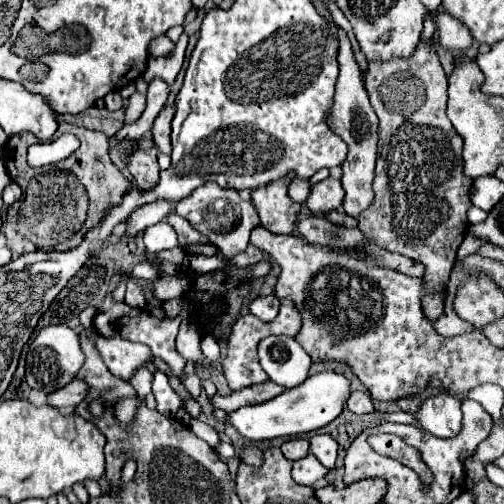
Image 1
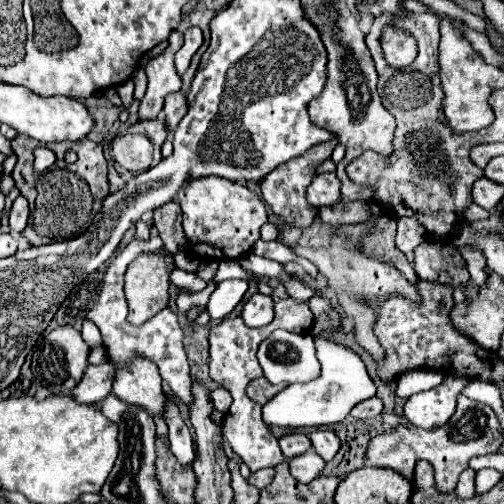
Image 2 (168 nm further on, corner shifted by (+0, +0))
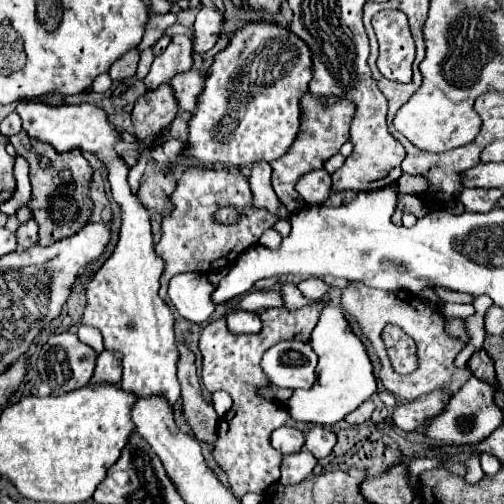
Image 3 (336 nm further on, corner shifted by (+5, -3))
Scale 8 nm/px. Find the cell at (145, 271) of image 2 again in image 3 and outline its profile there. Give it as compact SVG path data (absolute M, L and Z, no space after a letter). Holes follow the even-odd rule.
M189 167L189 171L185 171L177 181L173 203L175 209L163 219L163 237L155 245L155 253L165 263L159 289L161 299L167 297L167 283L173 275L185 271L211 273L233 265L237 257L253 247L259 237L277 221L277 217L269 211L253 207L249 183L241 175L233 175L227 169L209 171L205 167ZM223 207L235 207L239 211L239 221L217 223L215 211Z

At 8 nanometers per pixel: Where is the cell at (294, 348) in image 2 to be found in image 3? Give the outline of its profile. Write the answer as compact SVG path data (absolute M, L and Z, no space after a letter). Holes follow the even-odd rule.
M281 341L265 351L261 359L261 369L269 381L277 387L305 389L313 385L317 355L303 341Z

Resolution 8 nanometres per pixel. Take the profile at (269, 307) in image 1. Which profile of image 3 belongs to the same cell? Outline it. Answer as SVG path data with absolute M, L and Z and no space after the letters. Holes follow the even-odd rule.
M233 311L227 315L227 327L233 333L259 333L261 319L257 313L251 311Z

